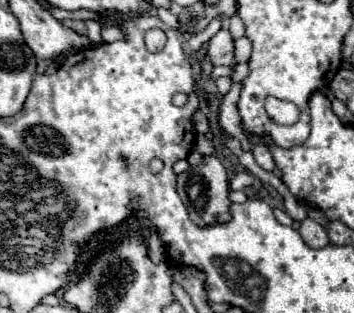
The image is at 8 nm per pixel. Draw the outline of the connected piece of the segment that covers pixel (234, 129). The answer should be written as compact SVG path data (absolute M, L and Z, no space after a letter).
M240 82L233 83L230 92L224 96L222 106L220 106L220 126L222 126L228 134L236 136L236 138L242 142L242 148L244 148L246 152L250 152L250 150L252 150L252 144L248 142L246 132L242 130L238 108L236 108L236 102L238 102L238 98L240 98L240 90L242 90L242 84Z

